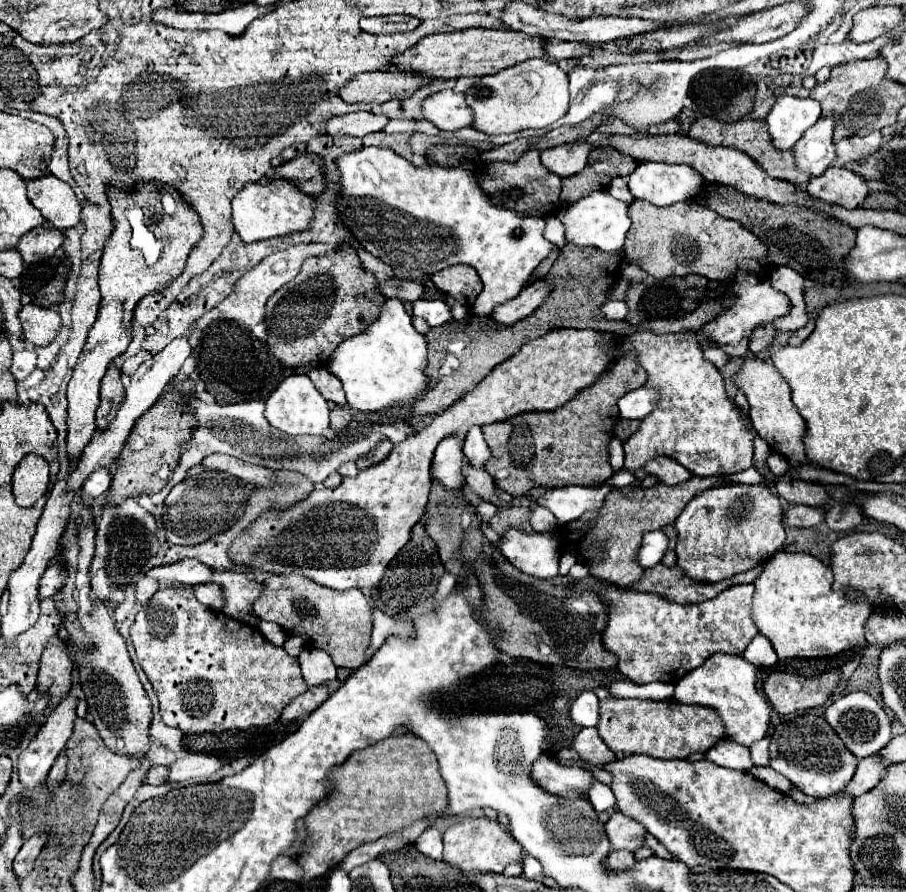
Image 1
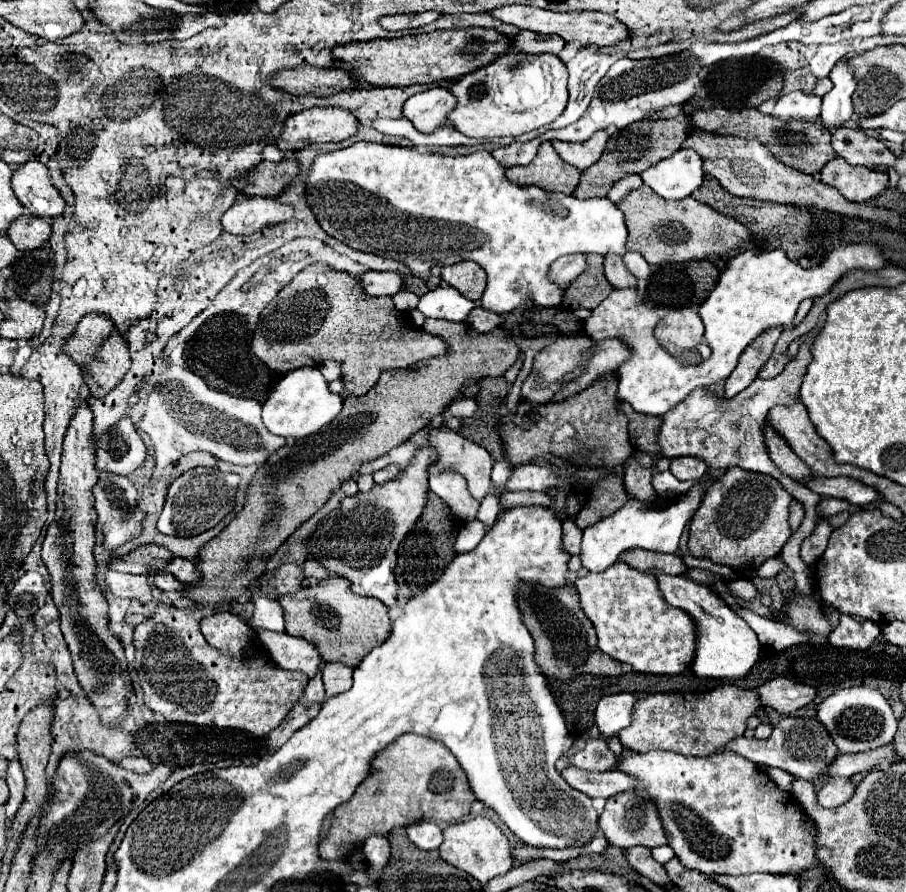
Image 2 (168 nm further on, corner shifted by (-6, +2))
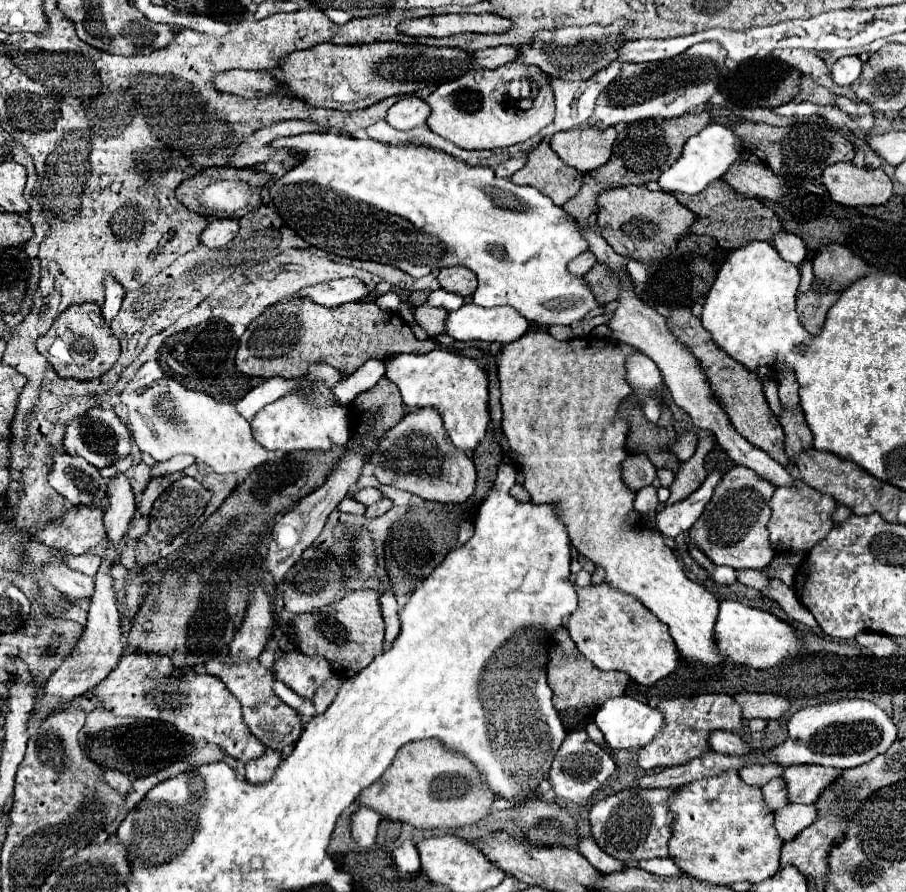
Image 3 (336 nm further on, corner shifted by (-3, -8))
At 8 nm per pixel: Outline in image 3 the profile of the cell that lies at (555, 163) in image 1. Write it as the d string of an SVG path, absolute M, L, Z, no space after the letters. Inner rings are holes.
M580 126L574 130L554 134L550 146L568 166L578 168L580 172L590 172L608 162L614 140L616 140L614 126L606 130Z

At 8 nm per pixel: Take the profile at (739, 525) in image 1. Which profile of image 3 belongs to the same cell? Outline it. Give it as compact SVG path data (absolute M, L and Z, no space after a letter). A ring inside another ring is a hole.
M732 466L714 490L712 500L706 504L702 516L696 520L688 538L704 550L704 554L714 564L724 564L732 568L754 568L762 570L772 558L774 550L770 546L766 522L770 520L770 498L774 486L760 478L754 470L746 466Z

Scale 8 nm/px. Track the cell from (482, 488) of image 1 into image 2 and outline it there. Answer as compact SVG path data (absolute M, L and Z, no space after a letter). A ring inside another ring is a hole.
M447 428L429 430L427 436L429 444L435 446L433 466L437 470L461 472L467 478L471 496L477 500L489 494L493 458L485 448Z

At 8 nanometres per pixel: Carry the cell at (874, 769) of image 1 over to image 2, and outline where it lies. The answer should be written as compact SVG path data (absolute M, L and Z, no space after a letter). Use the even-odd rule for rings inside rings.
M835 776L829 778L823 788L817 792L817 802L825 808L837 808L845 804L857 790L857 784L851 778L845 776Z

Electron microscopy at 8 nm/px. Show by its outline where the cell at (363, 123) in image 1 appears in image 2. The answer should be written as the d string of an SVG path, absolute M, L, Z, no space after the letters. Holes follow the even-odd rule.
M309 108L289 116L277 146L299 150L317 142L343 142L359 130L359 120L345 108Z

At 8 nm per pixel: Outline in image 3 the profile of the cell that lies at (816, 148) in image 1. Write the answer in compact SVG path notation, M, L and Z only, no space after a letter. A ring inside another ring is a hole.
M842 56L832 66L832 78L838 86L850 86L860 76L862 62L858 56Z

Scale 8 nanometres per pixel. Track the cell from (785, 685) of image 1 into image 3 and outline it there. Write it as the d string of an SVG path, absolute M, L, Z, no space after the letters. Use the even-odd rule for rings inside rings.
M742 692L742 694L734 694L732 698L736 704L740 704L744 720L752 720L752 718L778 720L780 716L786 714L786 710L790 706L788 700L784 696L778 696L778 694Z

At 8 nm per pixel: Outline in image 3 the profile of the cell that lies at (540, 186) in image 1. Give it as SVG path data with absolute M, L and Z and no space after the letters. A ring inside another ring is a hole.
M548 142L534 146L534 150L528 152L526 164L512 176L516 184L538 188L556 206L562 206L568 198L578 194L582 178L584 174L564 164Z

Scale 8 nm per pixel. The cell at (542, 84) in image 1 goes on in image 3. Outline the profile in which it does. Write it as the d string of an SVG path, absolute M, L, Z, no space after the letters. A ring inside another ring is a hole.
M508 62L494 70L468 70L464 76L440 84L428 98L428 128L466 150L492 150L524 142L550 124L554 94L550 80L536 68Z

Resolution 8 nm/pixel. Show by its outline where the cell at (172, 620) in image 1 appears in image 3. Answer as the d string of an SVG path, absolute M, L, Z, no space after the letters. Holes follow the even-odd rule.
M126 654L120 658L118 666L114 666L112 672L98 686L94 686L90 694L96 696L102 706L114 712L116 716L140 716L148 720L170 722L178 732L192 736L194 740L206 740L220 746L228 756L242 764L256 760L266 752L262 748L262 742L258 742L258 738L254 738L250 730L246 730L246 724L242 722L240 702L230 694L230 690L226 690L226 686L222 686L222 680L210 674L196 674L194 670L186 670L186 674L182 674L182 670L176 670L172 666L172 660L168 658L146 658L146 654Z

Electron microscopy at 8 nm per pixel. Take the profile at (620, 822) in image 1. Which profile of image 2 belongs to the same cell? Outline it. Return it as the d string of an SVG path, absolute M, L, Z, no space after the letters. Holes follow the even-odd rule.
M621 792L621 794L615 794L613 798L607 798L607 804L599 816L599 826L605 832L609 844L619 848L633 848L633 846L655 848L655 846L667 844L655 804L641 798L637 792L625 792L625 794Z

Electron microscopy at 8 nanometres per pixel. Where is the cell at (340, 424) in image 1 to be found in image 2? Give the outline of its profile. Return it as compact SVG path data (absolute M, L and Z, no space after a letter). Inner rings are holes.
M311 264L305 270L301 270L261 312L261 320L257 324L255 336L253 336L253 352L257 358L261 358L271 370L277 372L291 372L301 366L319 366L323 360L335 360L343 368L343 398L347 396L363 396L369 388L375 386L379 374L383 370L395 370L395 368L409 368L419 360L439 356L447 350L447 346L427 334L423 328L405 322L399 322L397 308L391 298L387 296L369 296L361 280L357 276L351 276L347 272L335 270L325 264Z

